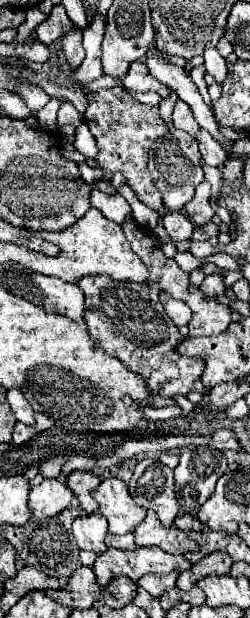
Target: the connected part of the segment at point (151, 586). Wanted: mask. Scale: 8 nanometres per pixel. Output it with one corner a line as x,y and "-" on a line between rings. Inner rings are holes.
170,572
170,574
164,574
164,576
156,576
156,574
146,574
142,576
136,584
140,588
144,588
146,592
150,592
154,598
160,598
164,592
172,590
176,586
176,578
178,578
178,572

